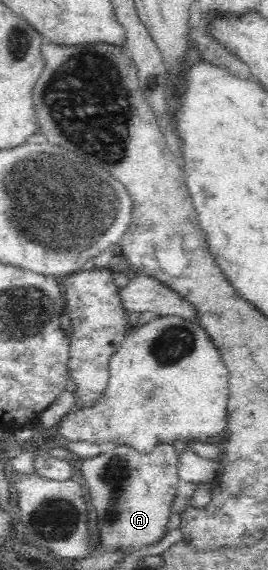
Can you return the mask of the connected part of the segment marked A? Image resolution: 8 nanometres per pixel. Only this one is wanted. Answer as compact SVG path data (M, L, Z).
M162 443L150 454L120 446L113 452L82 459L81 471L82 483L98 513L100 549L130 554L162 540L168 533L171 506L180 482L178 452L173 445Z

